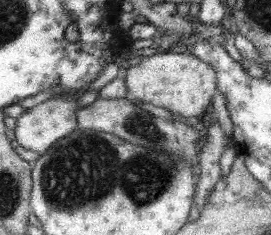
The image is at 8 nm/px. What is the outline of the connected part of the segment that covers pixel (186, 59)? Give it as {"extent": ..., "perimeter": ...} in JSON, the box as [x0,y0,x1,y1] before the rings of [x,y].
{"extent":[122,51,217,118],"perimeter":[[[158,51],[122,72],[125,76],[128,97],[135,102],[149,102],[153,106],[166,108],[177,118],[201,118],[201,114],[211,104],[211,98],[215,96],[217,88],[215,69],[191,53]]]}

